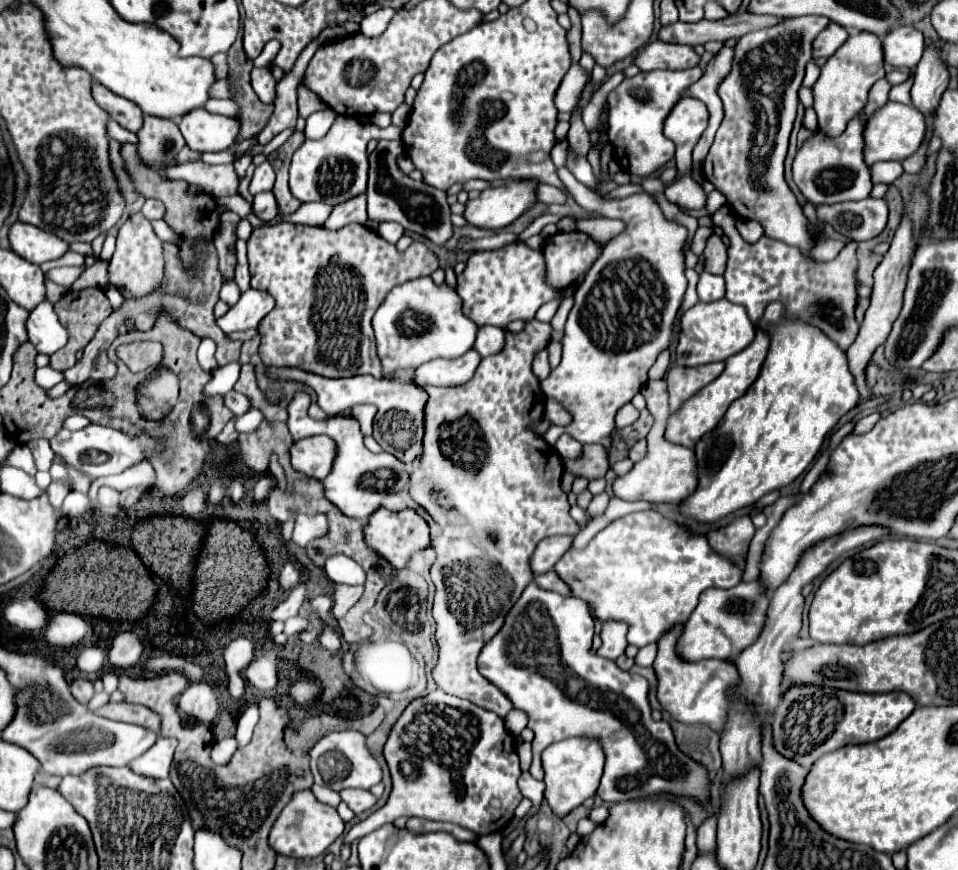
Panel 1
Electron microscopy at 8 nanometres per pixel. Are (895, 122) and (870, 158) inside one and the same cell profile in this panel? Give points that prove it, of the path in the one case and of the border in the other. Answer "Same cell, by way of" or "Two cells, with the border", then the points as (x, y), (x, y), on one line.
Same cell, by way of (877, 156)

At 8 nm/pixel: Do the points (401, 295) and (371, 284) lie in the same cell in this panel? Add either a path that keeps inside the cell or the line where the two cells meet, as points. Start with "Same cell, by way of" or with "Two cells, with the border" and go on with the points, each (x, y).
Two cells, with the border (388, 374), (384, 373), (381, 359), (376, 351), (372, 327), (373, 316), (381, 302), (385, 300), (385, 296), (395, 286), (415, 278), (431, 277)

